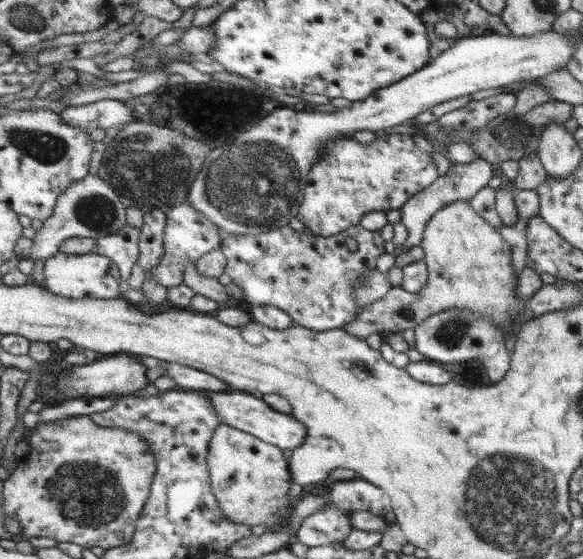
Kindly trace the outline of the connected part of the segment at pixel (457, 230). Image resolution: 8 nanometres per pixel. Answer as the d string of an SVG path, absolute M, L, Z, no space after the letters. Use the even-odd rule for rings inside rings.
M455 201L442 207L429 219L423 232L423 240L418 244L425 253L424 263L428 268L428 281L418 293L410 293L401 287L391 287L390 291L375 303L362 307L358 319L349 325L341 327L358 339L365 340L371 334L380 332L389 334L403 333L405 330L419 326L428 316L436 315L441 311L462 310L469 311L493 323L504 335L515 333L515 341L521 327L514 330L513 321L517 320L526 311L527 302L518 297L518 273L513 269L511 248L503 240L500 232L487 223L481 215L467 201Z

